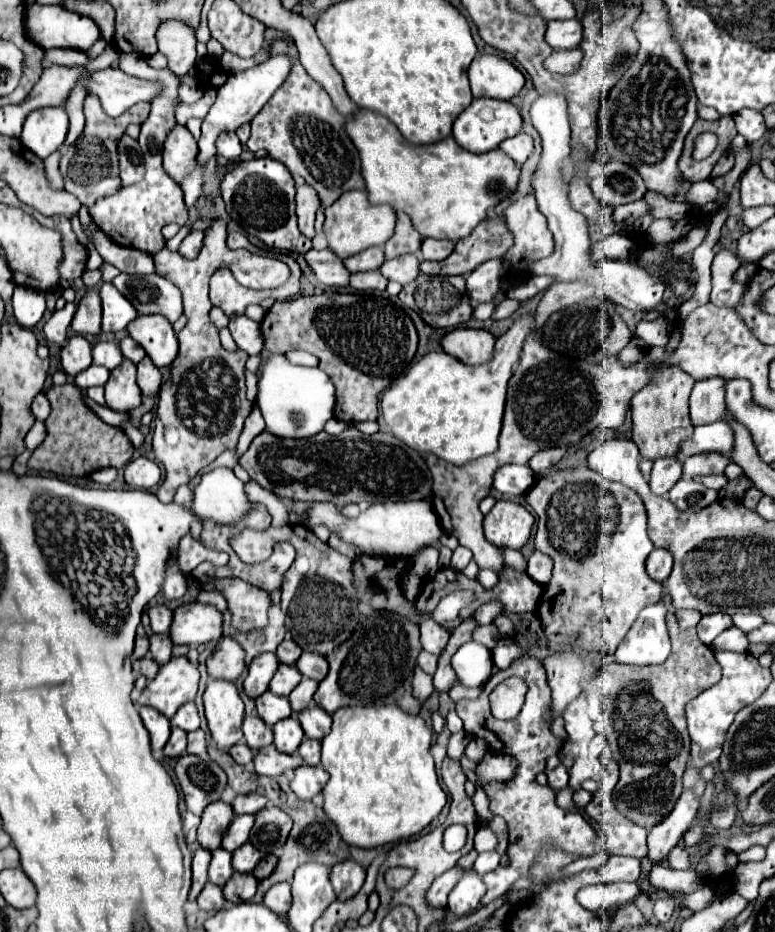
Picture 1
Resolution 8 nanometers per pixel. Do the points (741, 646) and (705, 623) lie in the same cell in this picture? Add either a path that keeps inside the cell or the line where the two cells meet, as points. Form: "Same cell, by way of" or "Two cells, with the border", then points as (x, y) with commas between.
Two cells, with the border (712, 646), (712, 642), (721, 633), (723, 633), (725, 629), (728, 629), (729, 627), (733, 626)

